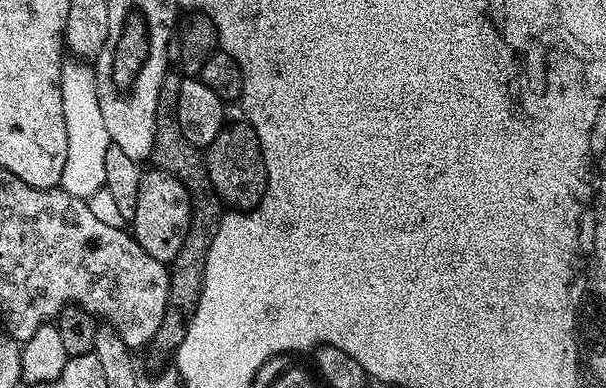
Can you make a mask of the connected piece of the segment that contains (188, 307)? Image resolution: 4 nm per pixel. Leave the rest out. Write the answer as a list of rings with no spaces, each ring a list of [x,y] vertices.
[[[166,73],[157,97],[157,135],[153,145],[151,162],[158,170],[166,170],[175,176],[187,188],[191,204],[191,220],[189,231],[183,240],[183,248],[179,248],[179,256],[171,263],[169,272],[169,313],[165,315],[165,323],[159,328],[151,343],[152,349],[161,354],[172,355],[183,344],[187,319],[196,310],[201,299],[201,286],[205,283],[207,256],[211,244],[215,240],[215,232],[223,217],[223,203],[217,197],[211,184],[211,176],[205,167],[204,153],[198,147],[192,146],[183,136],[177,119],[177,101],[182,79],[176,73]]]

